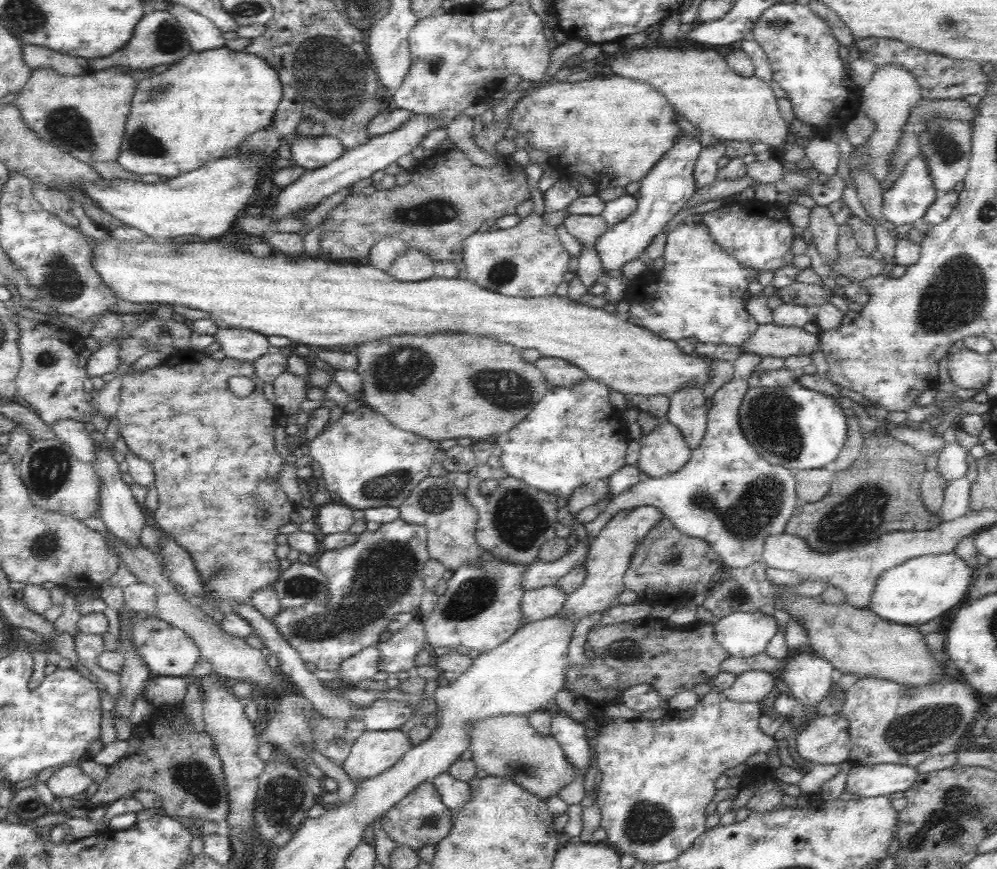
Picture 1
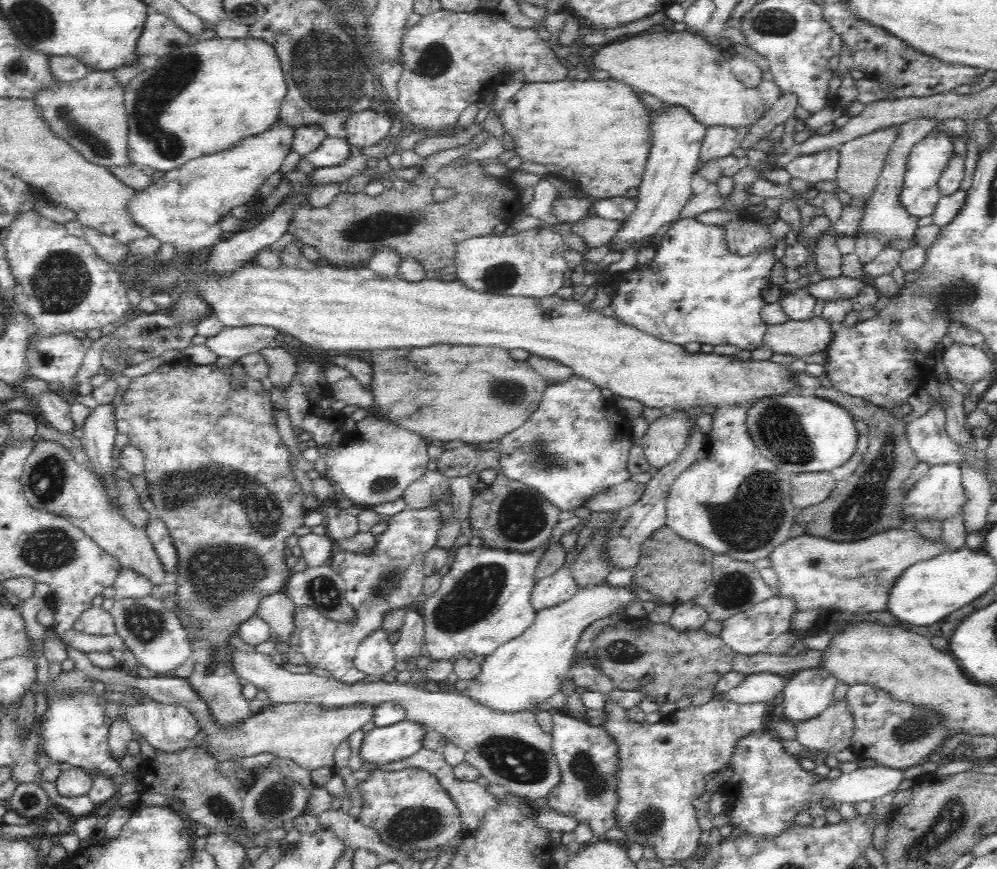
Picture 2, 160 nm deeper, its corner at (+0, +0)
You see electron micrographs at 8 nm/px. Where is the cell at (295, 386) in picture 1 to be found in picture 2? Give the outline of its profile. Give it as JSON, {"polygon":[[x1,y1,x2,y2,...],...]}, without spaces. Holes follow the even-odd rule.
{"polygon":[[283,345,276,348,265,347,259,354,268,362,268,376,272,384,278,388,286,388,288,380,292,380,296,374,297,360,292,358]]}

